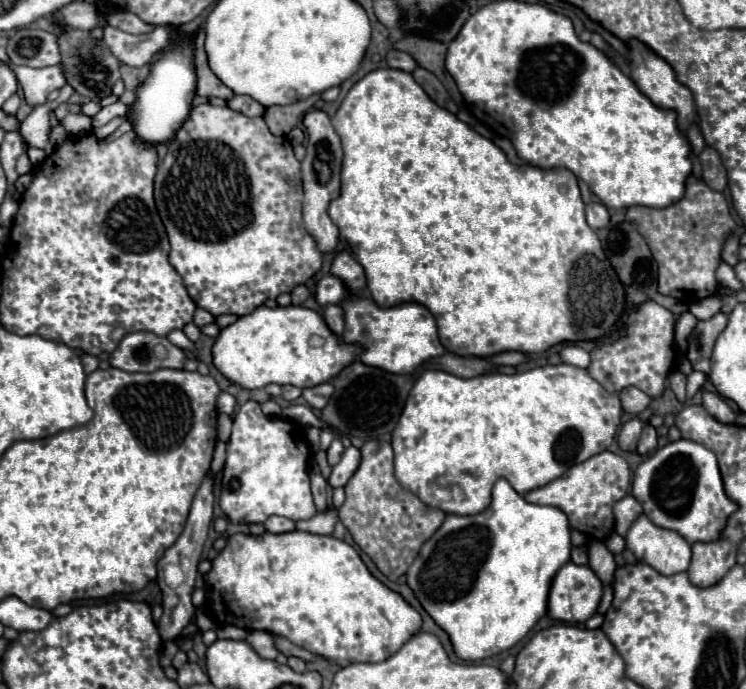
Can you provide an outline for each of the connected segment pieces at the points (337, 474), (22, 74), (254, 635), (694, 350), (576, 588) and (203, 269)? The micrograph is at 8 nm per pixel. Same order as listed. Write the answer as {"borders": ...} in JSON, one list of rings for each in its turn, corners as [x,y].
{"borders":[[[[347,447],[345,453],[343,453],[343,457],[341,457],[341,461],[333,467],[333,471],[331,471],[331,475],[329,475],[329,485],[331,485],[333,489],[335,489],[335,487],[343,487],[343,485],[349,481],[349,477],[355,473],[359,461],[361,461],[359,449]]],[[[9,63],[9,66],[15,75],[19,85],[23,87],[25,101],[31,107],[43,105],[47,101],[47,95],[55,89],[61,89],[65,85],[65,77],[61,73],[61,65],[53,67],[43,67],[43,69],[33,69],[28,66],[17,66]]],[[[249,631],[247,635],[247,643],[253,645],[253,649],[257,651],[257,655],[261,655],[263,659],[275,659],[277,657],[277,649],[275,649],[275,639],[271,633],[267,631]]],[[[717,313],[707,321],[697,321],[695,329],[687,339],[687,359],[691,361],[695,371],[709,375],[711,351],[719,333],[725,329],[725,325],[727,325],[725,313]]],[[[565,563],[553,577],[547,615],[565,623],[583,623],[595,611],[603,595],[603,585],[587,565]]],[[[209,103],[197,105],[197,107],[193,107],[189,119],[181,127],[181,131],[175,135],[175,139],[171,141],[171,147],[167,151],[171,151],[171,153],[165,155],[165,159],[157,167],[157,175],[155,175],[155,203],[157,203],[159,217],[167,229],[167,237],[171,243],[169,263],[183,277],[183,285],[185,285],[187,293],[191,295],[191,299],[195,301],[197,307],[209,311],[215,317],[223,315],[223,313],[231,313],[231,315],[241,317],[241,315],[251,313],[255,307],[263,305],[265,299],[275,299],[281,293],[291,293],[297,285],[305,285],[307,279],[313,277],[321,269],[323,253],[317,249],[313,235],[307,233],[305,227],[301,225],[301,221],[303,221],[301,219],[303,187],[301,187],[299,161],[293,155],[289,139],[271,135],[263,117],[245,117],[245,115],[241,115],[229,107],[213,107]]]]}

